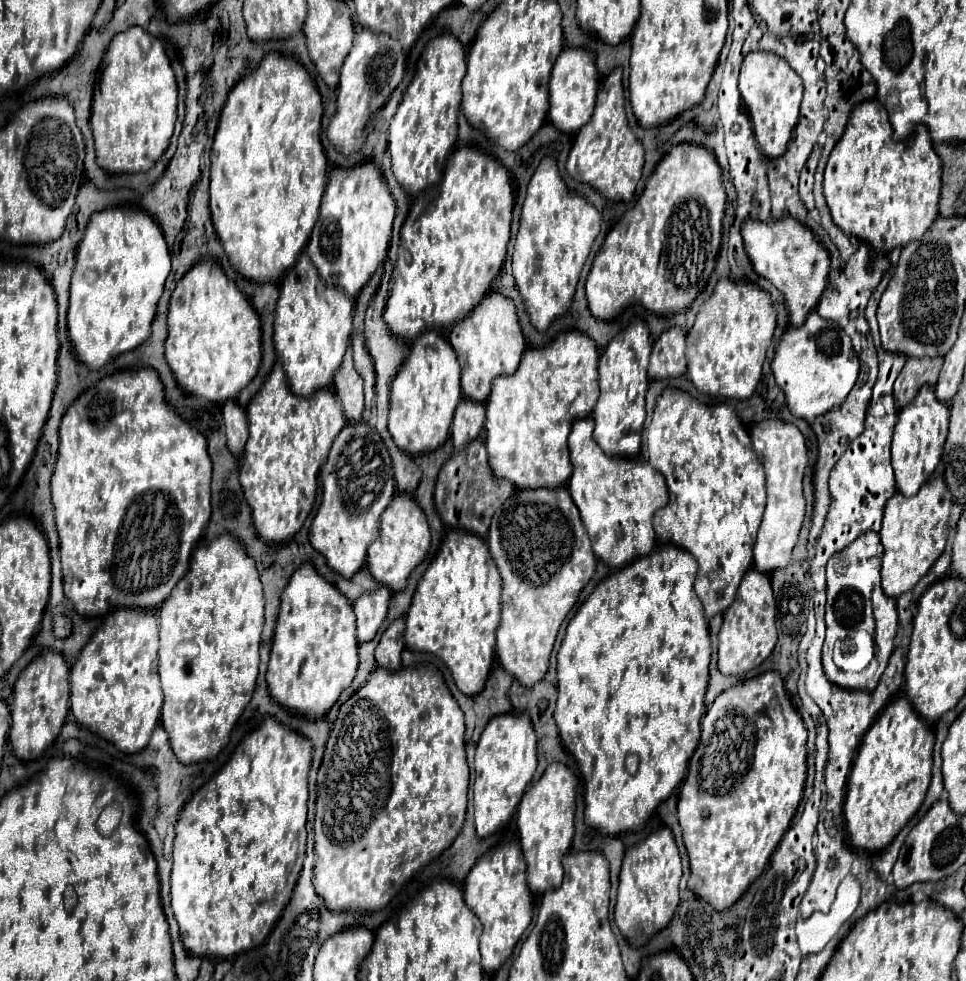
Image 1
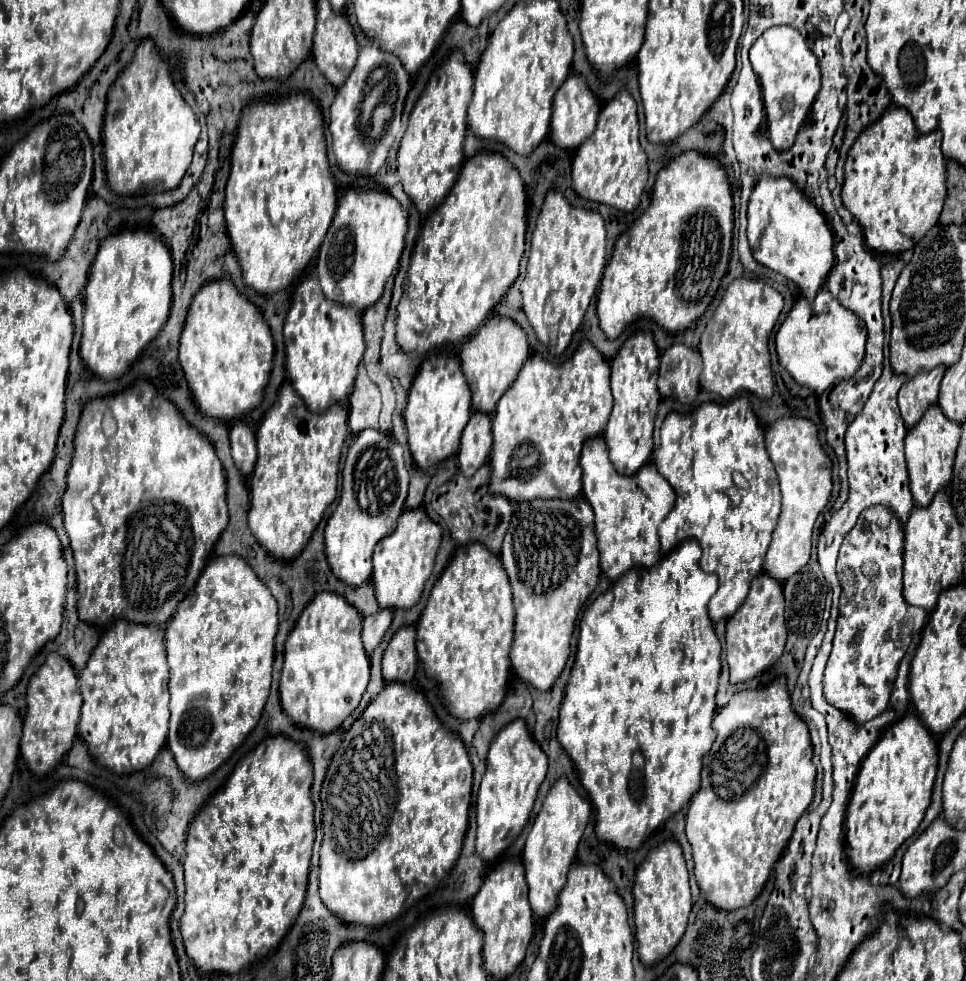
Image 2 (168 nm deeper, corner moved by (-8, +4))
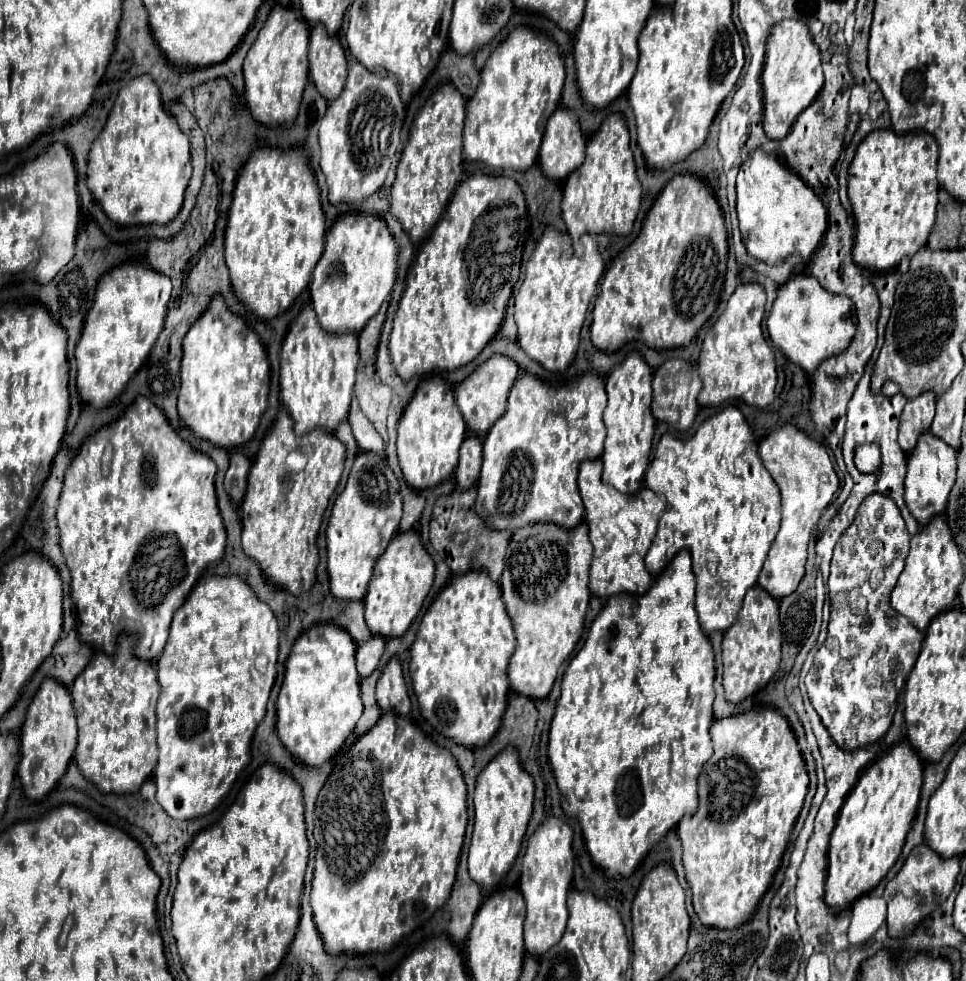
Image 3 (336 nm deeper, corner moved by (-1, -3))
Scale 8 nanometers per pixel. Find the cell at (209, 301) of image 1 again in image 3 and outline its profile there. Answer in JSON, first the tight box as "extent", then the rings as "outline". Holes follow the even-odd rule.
{"extent":[178,297,270,451],"outline":[[[214,297],[206,313],[190,327],[180,377],[178,413],[194,435],[226,451],[236,451],[254,437],[268,405],[270,365],[260,337],[226,307],[222,297]]]}

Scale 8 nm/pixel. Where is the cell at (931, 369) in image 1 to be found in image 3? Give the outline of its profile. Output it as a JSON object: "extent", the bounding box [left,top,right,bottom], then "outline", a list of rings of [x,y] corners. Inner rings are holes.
{"extent":[898,393,936,453],"outline":[[[934,393],[908,399],[904,413],[902,413],[900,429],[898,429],[898,441],[906,453],[912,453],[918,443],[918,437],[930,431],[930,425],[934,419],[934,407],[936,407]]]}

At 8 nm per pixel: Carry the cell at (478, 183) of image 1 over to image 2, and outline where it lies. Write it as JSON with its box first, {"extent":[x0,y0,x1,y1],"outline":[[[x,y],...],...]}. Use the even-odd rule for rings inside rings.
{"extent":[397,152,527,354],"outline":[[[479,152],[479,154],[471,156],[463,164],[457,182],[451,188],[451,192],[447,194],[447,198],[443,200],[443,204],[429,212],[429,216],[423,222],[423,228],[417,236],[413,256],[411,256],[411,268],[409,268],[409,274],[407,274],[407,288],[405,288],[403,298],[399,302],[399,308],[397,308],[397,344],[401,344],[401,348],[405,348],[405,352],[425,354],[425,352],[435,350],[443,344],[459,344],[459,342],[467,340],[473,332],[477,332],[477,326],[481,326],[493,314],[495,302],[499,302],[505,296],[505,292],[509,290],[509,286],[515,282],[515,278],[519,274],[519,262],[521,262],[521,256],[523,256],[523,250],[525,250],[525,228],[527,228],[525,184],[521,182],[519,172],[511,166],[511,162],[503,154],[497,154],[497,152]]]}

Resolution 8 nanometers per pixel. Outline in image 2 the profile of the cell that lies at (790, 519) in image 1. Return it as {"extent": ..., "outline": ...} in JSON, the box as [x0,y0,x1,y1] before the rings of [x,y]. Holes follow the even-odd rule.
{"extent":[763,418,831,582],"outline":[[[781,418],[769,426],[765,432],[765,446],[771,462],[775,464],[779,486],[781,486],[781,514],[777,528],[773,532],[771,544],[767,548],[763,570],[775,580],[783,582],[795,572],[799,572],[811,554],[811,530],[831,496],[831,460],[823,452],[817,426],[807,418]]]}

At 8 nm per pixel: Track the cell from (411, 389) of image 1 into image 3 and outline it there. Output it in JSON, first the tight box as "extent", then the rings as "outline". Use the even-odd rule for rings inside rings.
{"extent":[398,377,468,491],"outline":[[[442,377],[422,381],[398,425],[398,463],[406,483],[410,483],[412,489],[422,491],[450,477],[458,465],[458,451],[466,435],[468,429],[458,411],[452,387]]]}

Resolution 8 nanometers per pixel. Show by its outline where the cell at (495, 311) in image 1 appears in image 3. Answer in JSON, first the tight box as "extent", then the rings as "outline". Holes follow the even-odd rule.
{"extent":[456,355,518,437],"outline":[[[492,355],[486,363],[482,363],[470,377],[466,377],[456,387],[456,403],[468,425],[468,431],[472,431],[478,437],[484,437],[490,431],[494,421],[500,419],[506,411],[506,399],[516,377],[518,377],[518,367],[514,367],[510,359],[502,359],[502,355]]]}

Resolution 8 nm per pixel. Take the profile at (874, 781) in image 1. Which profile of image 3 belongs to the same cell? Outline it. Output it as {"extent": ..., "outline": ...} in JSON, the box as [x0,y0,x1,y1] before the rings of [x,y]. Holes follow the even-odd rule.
{"extent":[826,739,922,913],"outline":[[[902,739],[870,769],[866,769],[850,791],[838,813],[828,849],[826,905],[832,913],[850,907],[858,897],[870,893],[900,857],[904,839],[916,815],[922,773],[922,759],[918,759],[918,755],[910,751],[910,743]]]}

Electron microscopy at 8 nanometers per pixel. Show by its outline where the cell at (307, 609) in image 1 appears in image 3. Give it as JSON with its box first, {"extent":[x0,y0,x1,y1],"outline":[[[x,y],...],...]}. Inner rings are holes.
{"extent":[276,625,362,767],"outline":[[[314,625],[306,633],[298,637],[292,647],[292,653],[286,661],[286,675],[276,703],[276,731],[282,745],[304,765],[320,767],[328,759],[332,759],[346,743],[350,733],[354,731],[360,715],[362,715],[362,699],[360,699],[360,675],[356,671],[356,643],[352,637],[342,631],[342,627],[334,625]]]}

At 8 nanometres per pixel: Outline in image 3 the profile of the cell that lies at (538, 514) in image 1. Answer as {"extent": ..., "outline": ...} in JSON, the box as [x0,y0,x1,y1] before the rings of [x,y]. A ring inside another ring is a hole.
{"extent":[502,523,592,699],"outline":[[[548,523],[532,525],[518,529],[512,535],[506,553],[506,571],[502,575],[502,599],[514,623],[514,633],[518,641],[508,667],[508,681],[516,693],[530,699],[546,699],[550,695],[550,689],[558,675],[558,667],[574,651],[584,629],[584,615],[590,601],[588,589],[590,561],[592,561],[592,543],[588,539],[586,523],[580,523],[574,529],[562,529],[558,525]]]}

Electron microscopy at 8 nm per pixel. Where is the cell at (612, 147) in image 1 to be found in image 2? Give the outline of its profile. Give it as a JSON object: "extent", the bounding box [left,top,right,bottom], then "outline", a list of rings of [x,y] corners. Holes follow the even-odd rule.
{"extent":[573,88,647,212],"outline":[[[621,88],[613,100],[609,100],[601,114],[597,128],[591,138],[587,138],[575,152],[573,158],[573,188],[581,198],[587,198],[591,202],[609,204],[623,212],[633,212],[641,202],[641,192],[647,184],[647,156],[639,144],[639,124],[637,124],[637,106],[633,96],[627,88]]]}

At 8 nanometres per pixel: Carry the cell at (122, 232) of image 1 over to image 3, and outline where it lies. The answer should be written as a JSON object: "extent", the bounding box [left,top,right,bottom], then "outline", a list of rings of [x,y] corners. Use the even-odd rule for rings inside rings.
{"extent":[76,263,170,409],"outline":[[[142,263],[122,265],[102,275],[94,305],[84,323],[82,339],[76,347],[78,389],[84,403],[94,409],[104,409],[124,391],[126,383],[140,369],[164,329],[170,291],[170,279],[150,271],[150,267]]]}

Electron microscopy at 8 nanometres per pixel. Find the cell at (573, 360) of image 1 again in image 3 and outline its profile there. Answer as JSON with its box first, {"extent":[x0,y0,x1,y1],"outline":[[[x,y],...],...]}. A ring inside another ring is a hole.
{"extent":[476,373,604,531],"outline":[[[584,373],[576,377],[574,383],[568,383],[560,389],[540,383],[540,379],[534,375],[520,375],[510,391],[506,413],[484,437],[484,463],[478,479],[476,511],[486,525],[506,531],[516,531],[536,523],[558,523],[564,529],[576,527],[584,517],[584,505],[576,487],[576,477],[584,459],[598,459],[604,451],[604,407],[604,379],[594,373]]]}

